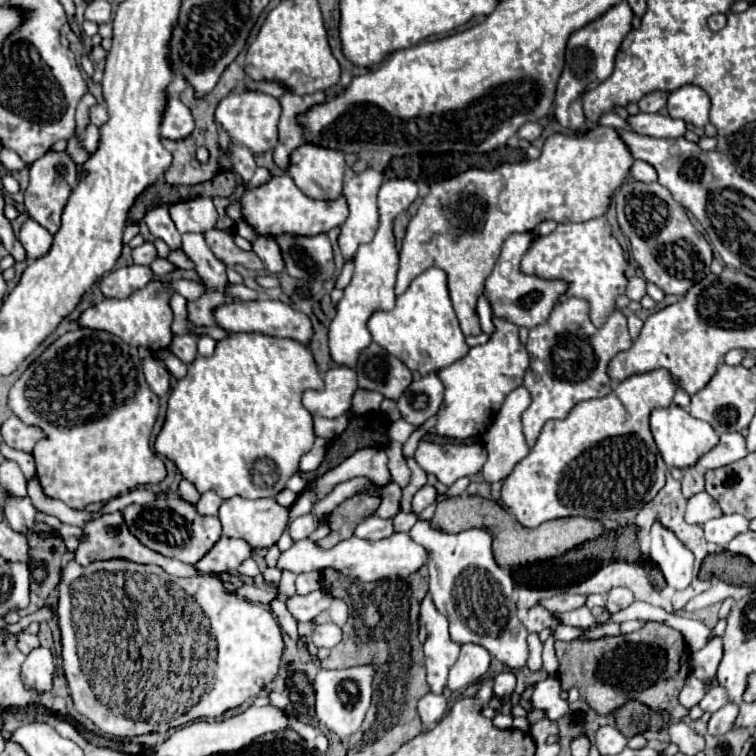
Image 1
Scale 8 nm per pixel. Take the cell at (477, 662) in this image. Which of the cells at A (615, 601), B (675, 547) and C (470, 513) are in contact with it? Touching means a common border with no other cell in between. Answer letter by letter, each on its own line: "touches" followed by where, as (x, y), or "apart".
A: apart
B: apart
C: apart

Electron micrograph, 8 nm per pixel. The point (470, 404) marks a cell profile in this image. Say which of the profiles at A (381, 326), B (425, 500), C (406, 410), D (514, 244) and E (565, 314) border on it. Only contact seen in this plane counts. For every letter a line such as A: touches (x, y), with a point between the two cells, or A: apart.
A: touches (454, 361)
B: apart
C: touches (439, 378)
D: touches (507, 321)
E: touches (528, 363)

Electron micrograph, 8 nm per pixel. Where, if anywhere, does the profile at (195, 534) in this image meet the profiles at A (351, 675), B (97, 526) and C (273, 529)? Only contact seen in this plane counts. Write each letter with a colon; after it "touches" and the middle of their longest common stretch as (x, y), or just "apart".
A: apart
B: touches (150, 547)
C: touches (220, 524)

